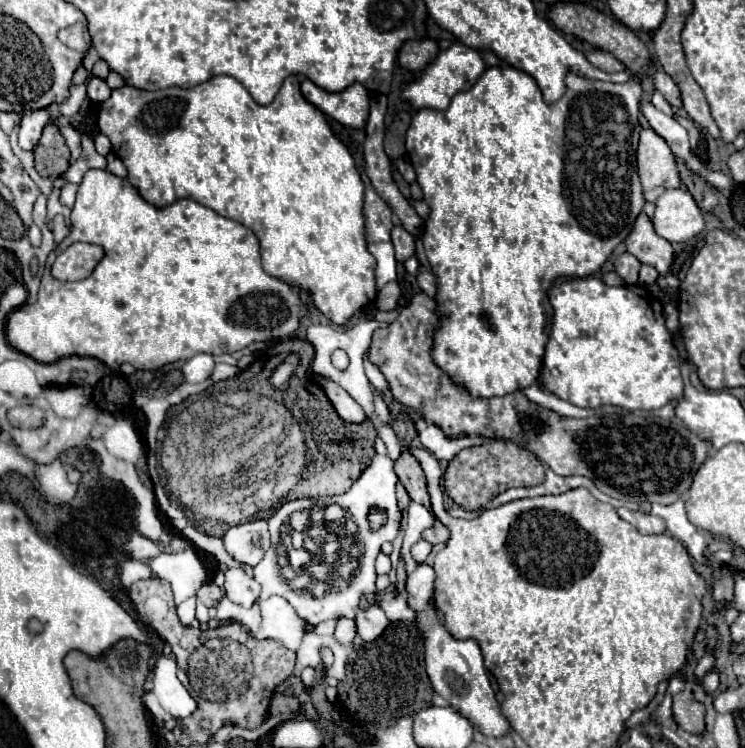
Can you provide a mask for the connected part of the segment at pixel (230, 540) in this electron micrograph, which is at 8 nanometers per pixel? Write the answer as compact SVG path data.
M251 520L245 524L231 526L225 536L225 550L241 564L255 566L269 550L267 520Z

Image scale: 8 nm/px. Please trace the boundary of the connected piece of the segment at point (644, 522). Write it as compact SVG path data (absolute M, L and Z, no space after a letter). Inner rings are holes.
M619 508L619 516L627 522L631 522L641 534L663 534L665 532L665 522L659 516L645 514L645 512L633 512L629 508Z

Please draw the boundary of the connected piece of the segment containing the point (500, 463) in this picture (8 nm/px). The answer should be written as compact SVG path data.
M495 440L477 448L465 448L453 456L445 474L445 490L453 502L465 510L481 510L491 498L511 486L535 486L543 482L545 470L537 456L515 442Z

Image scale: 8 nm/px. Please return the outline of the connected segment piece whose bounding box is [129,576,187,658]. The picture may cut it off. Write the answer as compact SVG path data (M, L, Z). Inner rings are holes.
M151 576L147 580L135 582L129 588L129 596L141 620L153 626L159 632L159 636L165 636L175 656L181 658L185 652L183 634L187 632L185 632L185 626L177 618L171 584L159 576Z

